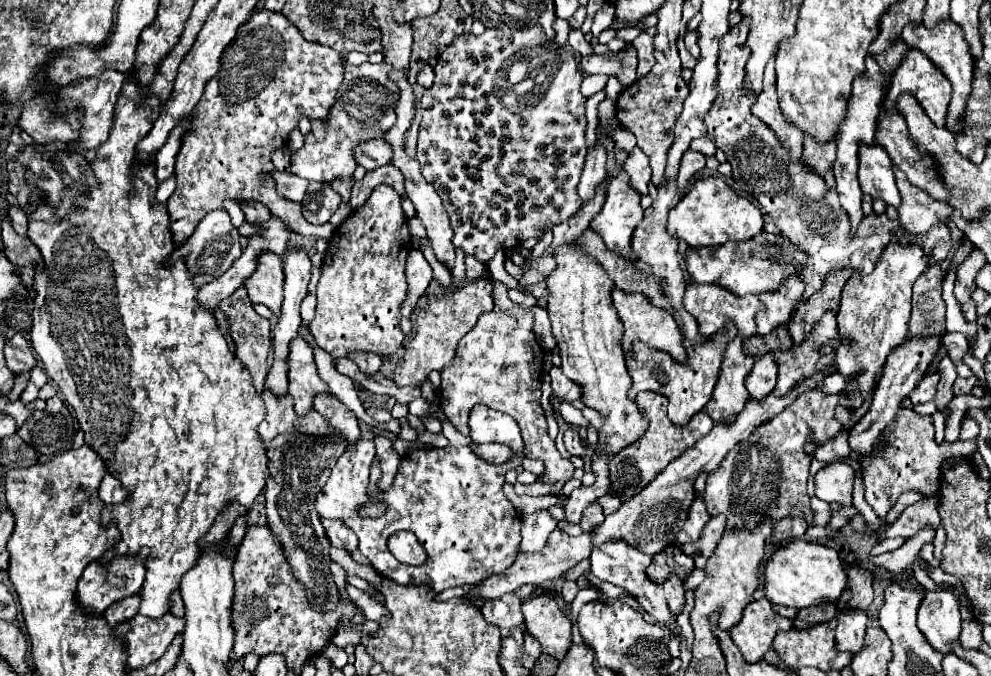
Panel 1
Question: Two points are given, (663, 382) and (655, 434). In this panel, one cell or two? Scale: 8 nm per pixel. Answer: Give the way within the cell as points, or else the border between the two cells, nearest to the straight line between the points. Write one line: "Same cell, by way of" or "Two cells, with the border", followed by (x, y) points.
Two cells, with the border (635, 400), (636, 395), (641, 392), (661, 393), (669, 400), (667, 414), (670, 421), (674, 425), (685, 425)

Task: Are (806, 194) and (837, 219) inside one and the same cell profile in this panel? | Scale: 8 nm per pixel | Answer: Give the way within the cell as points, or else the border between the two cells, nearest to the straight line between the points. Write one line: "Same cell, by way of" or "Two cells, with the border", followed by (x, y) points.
Same cell, by way of (819, 204)

